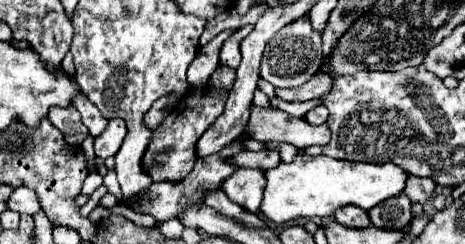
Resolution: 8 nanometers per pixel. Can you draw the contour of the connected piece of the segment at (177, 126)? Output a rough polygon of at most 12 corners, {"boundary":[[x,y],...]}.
{"boundary":[[235,69],[185,93],[143,153],[153,181],[185,177],[223,113]]}

